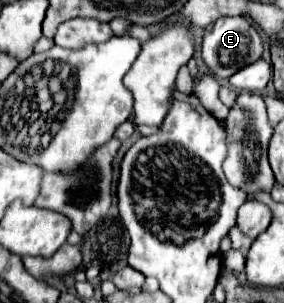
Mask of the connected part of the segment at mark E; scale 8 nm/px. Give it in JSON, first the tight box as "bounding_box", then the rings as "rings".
{"bounding_box":[202,16,264,80],"rings":[[[222,16],[206,28],[202,44],[202,60],[208,66],[208,70],[220,80],[226,80],[238,70],[242,70],[242,66],[256,62],[258,58],[262,58],[262,52],[264,52],[262,34],[252,22],[248,24],[248,20],[242,16]]]}

